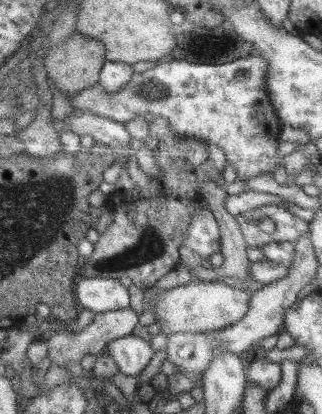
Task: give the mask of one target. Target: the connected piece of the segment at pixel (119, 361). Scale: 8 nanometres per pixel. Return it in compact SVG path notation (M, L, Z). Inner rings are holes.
M132 334L108 341L103 352L114 359L118 371L126 376L140 374L153 355L150 342Z

